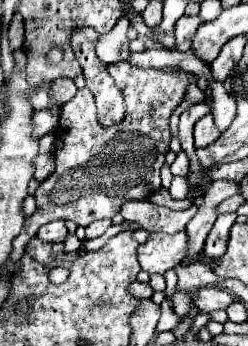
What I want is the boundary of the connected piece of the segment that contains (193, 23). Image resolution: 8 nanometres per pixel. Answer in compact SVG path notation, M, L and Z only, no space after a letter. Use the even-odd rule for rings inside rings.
M182 16L176 24L176 42L178 42L178 50L190 50L192 48L192 38L196 34L196 30L204 24L204 20L200 16Z

